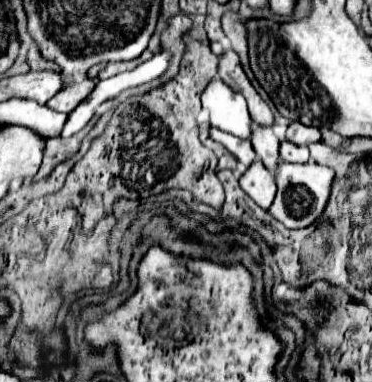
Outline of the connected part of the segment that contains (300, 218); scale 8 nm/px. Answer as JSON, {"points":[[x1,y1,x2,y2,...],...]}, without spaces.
{"points":[[313,160,305,164,291,164,291,162,279,162,277,164,277,194,269,208,269,214,283,222,287,228,305,228,313,224,317,218,321,218,321,212,327,204,331,182,333,182,333,170,327,166,321,166]]}

